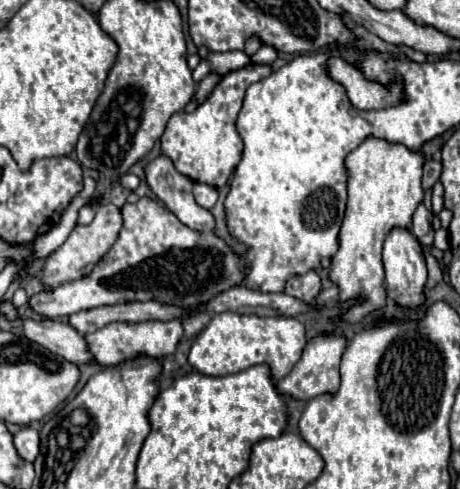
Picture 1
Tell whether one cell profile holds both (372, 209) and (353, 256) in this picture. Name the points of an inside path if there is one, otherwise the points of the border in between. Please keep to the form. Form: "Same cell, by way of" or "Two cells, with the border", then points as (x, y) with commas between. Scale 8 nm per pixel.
Same cell, by way of (365, 215), (350, 254)

